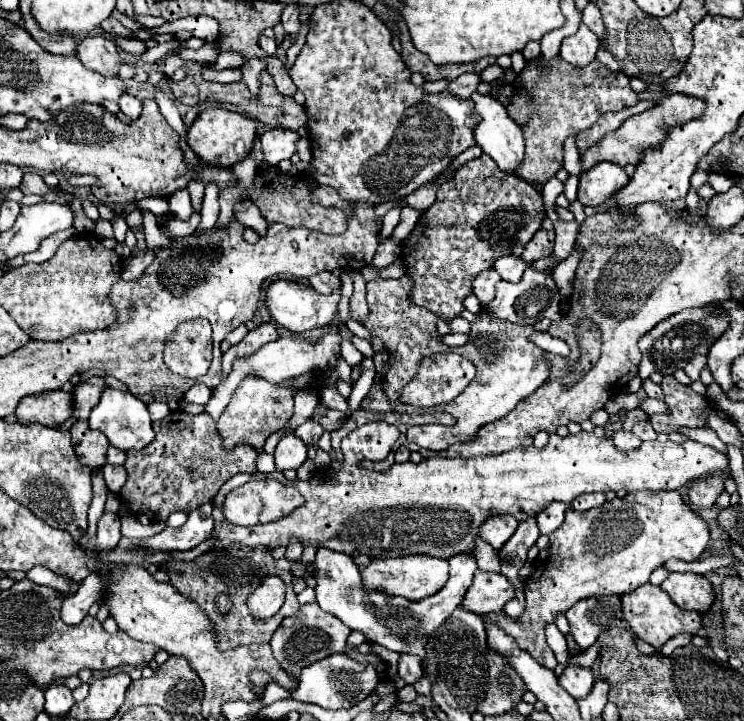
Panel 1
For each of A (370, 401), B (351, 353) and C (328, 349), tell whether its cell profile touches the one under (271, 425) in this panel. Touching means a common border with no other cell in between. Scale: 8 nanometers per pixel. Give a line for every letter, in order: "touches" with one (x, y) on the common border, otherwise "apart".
A: apart
B: apart
C: touches (239, 384)

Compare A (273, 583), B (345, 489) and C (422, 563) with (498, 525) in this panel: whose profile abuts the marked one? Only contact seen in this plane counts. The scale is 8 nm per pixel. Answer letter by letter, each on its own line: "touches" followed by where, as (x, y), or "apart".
A: apart
B: touches (497, 513)
C: apart

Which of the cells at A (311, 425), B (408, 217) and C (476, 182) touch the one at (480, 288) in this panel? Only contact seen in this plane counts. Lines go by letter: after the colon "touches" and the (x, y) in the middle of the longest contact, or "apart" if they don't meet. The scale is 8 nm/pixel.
A: apart
B: apart
C: touches (477, 275)

